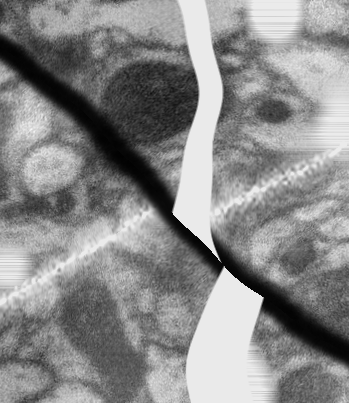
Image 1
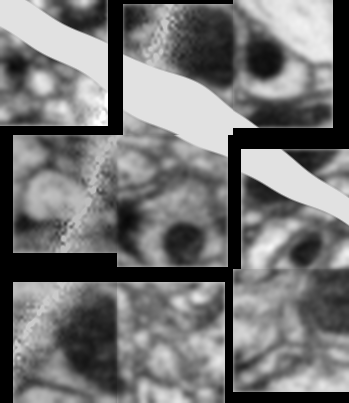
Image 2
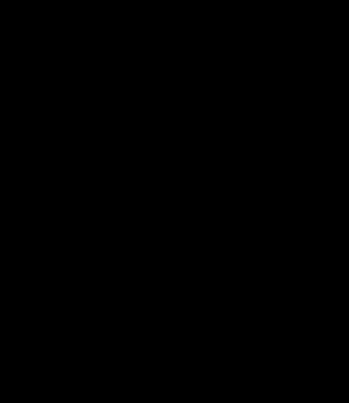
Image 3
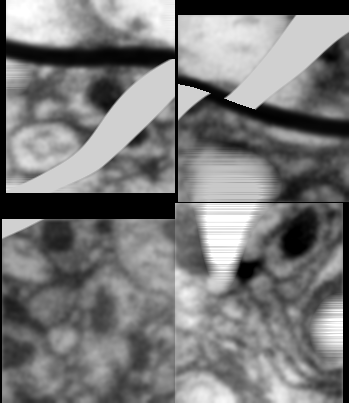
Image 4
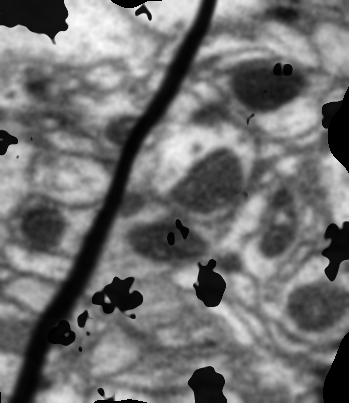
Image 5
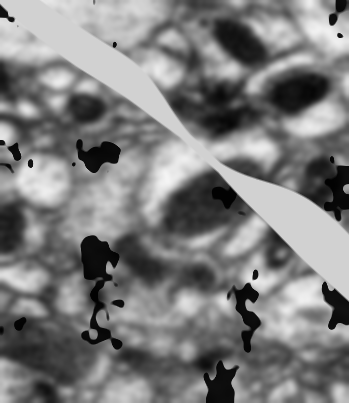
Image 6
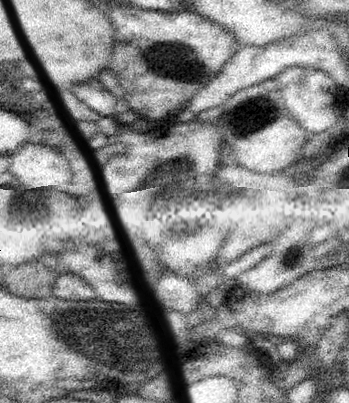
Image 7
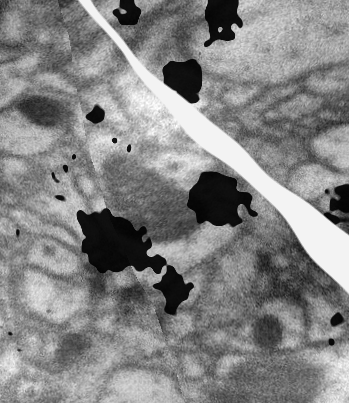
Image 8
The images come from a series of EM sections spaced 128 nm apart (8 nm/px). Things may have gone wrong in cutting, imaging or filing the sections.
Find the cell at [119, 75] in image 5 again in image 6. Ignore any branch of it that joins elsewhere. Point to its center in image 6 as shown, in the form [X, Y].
[59, 78]

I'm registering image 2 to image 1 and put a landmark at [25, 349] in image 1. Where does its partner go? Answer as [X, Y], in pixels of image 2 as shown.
[41, 371]

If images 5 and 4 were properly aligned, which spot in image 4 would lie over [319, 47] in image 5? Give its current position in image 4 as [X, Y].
[330, 104]

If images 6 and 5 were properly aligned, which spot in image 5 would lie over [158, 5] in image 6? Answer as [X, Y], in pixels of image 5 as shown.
[162, 34]

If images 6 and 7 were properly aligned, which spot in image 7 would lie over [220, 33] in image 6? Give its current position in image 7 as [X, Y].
[161, 59]

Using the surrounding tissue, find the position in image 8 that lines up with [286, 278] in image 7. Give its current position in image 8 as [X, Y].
[50, 268]

